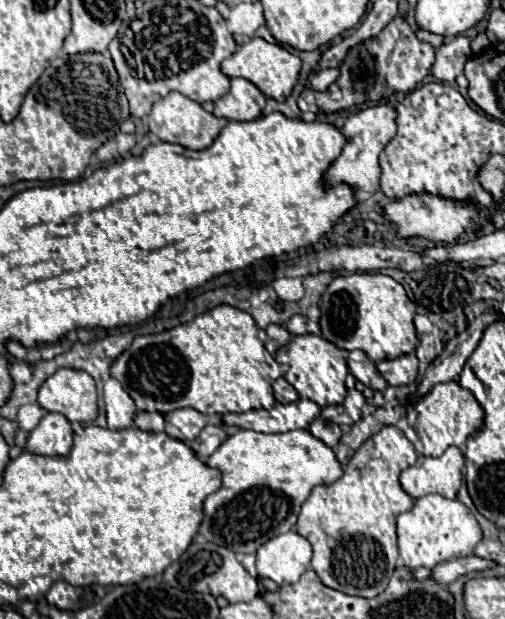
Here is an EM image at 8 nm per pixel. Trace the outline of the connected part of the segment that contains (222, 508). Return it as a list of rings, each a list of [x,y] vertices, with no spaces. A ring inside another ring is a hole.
[[[236,430],[232,432],[218,450],[208,456],[206,464],[210,468],[220,470],[222,474],[222,488],[210,494],[204,500],[204,518],[200,524],[198,534],[214,544],[224,544],[232,548],[232,552],[256,552],[272,534],[282,534],[294,528],[302,502],[310,496],[314,486],[332,484],[342,476],[342,466],[336,460],[334,452],[316,440],[308,430],[292,430],[280,434],[260,434],[254,430]]]

